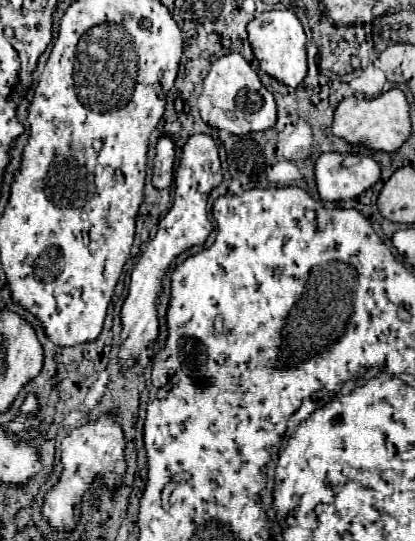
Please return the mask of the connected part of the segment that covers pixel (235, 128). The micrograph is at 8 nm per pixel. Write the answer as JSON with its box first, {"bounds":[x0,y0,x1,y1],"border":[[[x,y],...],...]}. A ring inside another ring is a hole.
{"bounds":[198,53,276,135],"border":[[[240,53],[222,55],[212,63],[212,69],[204,79],[204,89],[198,97],[198,107],[202,119],[208,125],[234,135],[246,135],[250,131],[266,131],[276,125],[274,95],[262,85],[258,73]]]}

